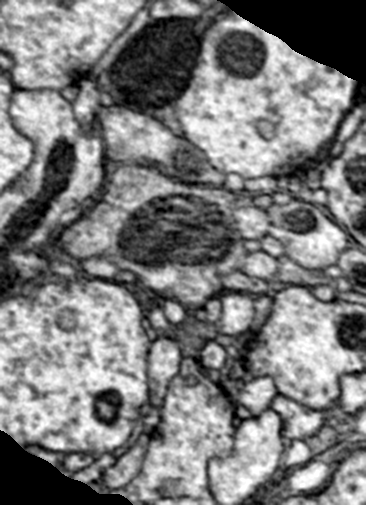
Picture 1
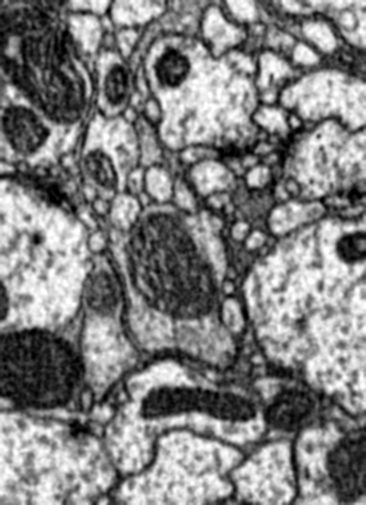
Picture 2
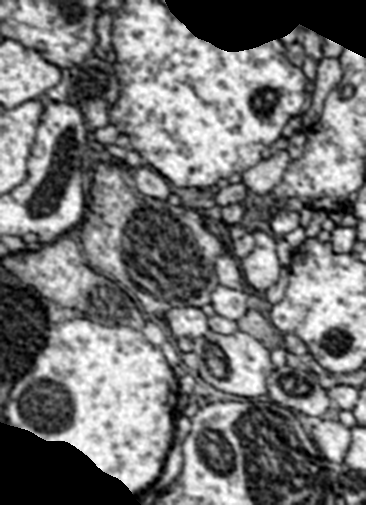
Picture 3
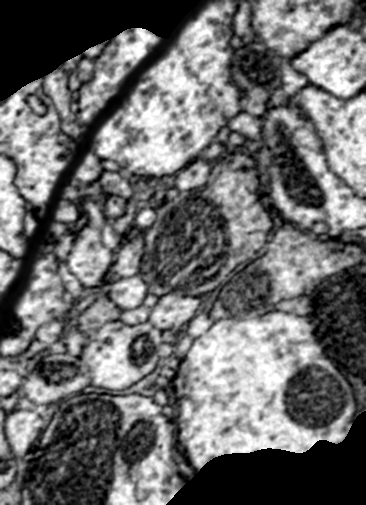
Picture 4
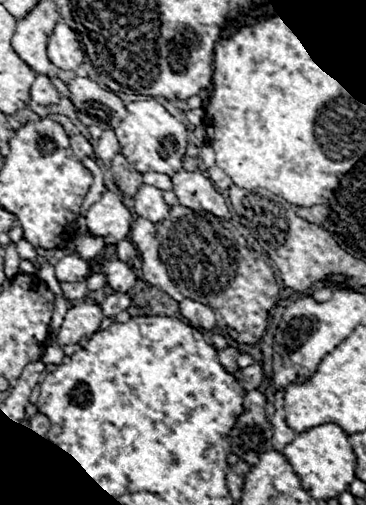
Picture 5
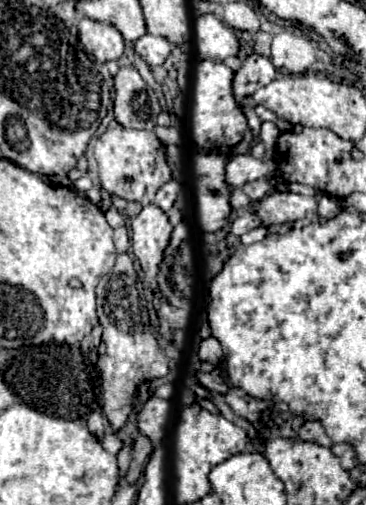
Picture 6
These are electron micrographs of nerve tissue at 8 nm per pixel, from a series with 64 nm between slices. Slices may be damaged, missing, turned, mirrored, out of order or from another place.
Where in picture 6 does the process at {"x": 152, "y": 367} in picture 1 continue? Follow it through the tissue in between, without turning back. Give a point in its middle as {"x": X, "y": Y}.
{"x": 279, "y": 208}

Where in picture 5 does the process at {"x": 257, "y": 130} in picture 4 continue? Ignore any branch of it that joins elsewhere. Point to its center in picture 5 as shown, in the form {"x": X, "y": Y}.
{"x": 252, "y": 378}

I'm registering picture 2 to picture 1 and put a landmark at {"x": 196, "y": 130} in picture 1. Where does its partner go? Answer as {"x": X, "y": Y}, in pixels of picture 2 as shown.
{"x": 69, "y": 300}

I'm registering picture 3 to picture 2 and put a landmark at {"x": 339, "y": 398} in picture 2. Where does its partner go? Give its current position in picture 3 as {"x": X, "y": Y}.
{"x": 125, "y": 47}

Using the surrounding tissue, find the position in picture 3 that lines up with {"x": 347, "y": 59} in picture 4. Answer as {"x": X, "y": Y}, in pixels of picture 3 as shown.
{"x": 5, "y": 68}

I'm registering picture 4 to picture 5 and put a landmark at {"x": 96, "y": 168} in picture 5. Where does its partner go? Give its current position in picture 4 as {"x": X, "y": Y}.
{"x": 68, "y": 312}

